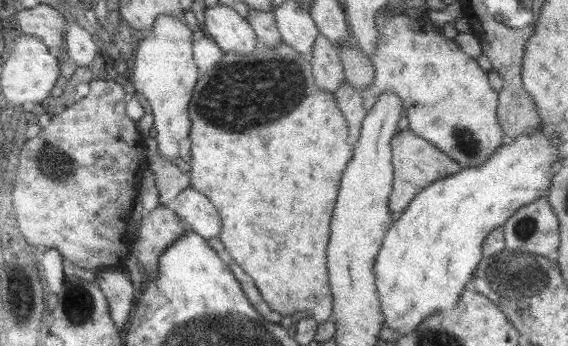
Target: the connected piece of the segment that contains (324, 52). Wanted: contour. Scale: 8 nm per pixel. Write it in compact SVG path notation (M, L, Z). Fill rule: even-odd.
M321 32L314 40L312 56L309 61L317 88L334 96L346 81L346 76L337 48Z

